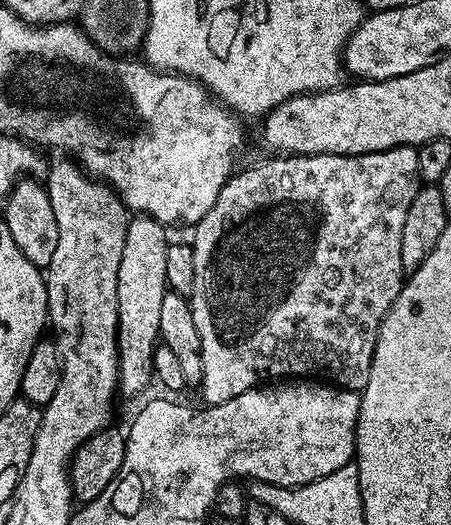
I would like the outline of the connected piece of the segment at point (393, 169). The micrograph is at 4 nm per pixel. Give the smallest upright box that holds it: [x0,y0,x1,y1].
[190,148,422,406]

